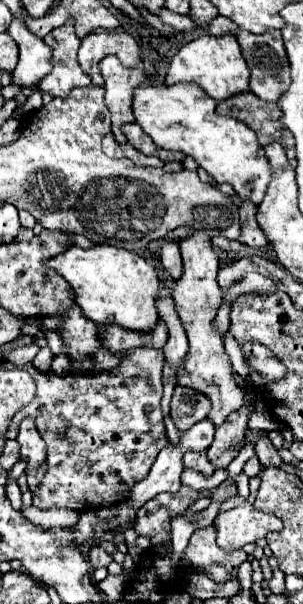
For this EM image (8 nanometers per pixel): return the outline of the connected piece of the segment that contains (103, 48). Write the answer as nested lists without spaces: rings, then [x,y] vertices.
[[[128,32],[88,34],[82,40],[82,46],[80,46],[80,52],[78,52],[78,62],[84,68],[84,72],[96,74],[98,62],[108,54],[118,56],[120,62],[128,68],[136,68],[136,66],[142,64],[140,46]]]

